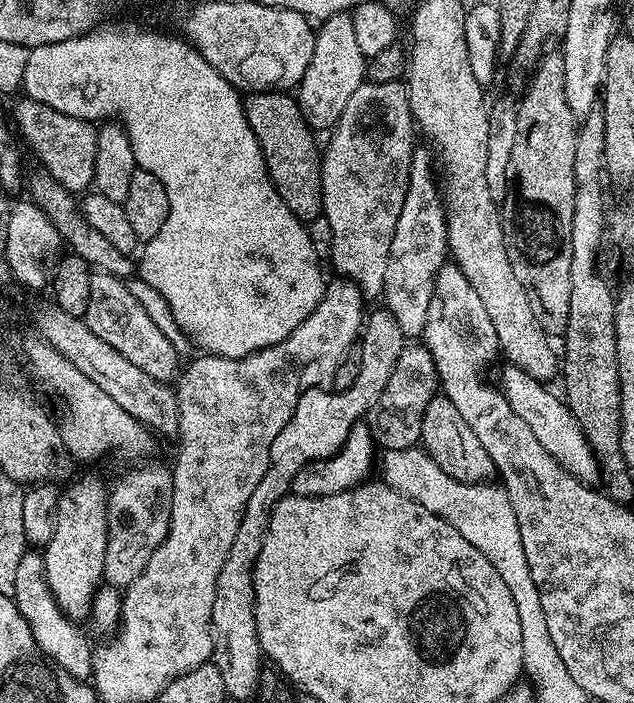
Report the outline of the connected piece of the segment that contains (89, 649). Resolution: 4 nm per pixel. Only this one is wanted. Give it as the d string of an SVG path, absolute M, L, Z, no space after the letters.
M25 551L22 562L18 562L18 571L14 577L14 590L11 597L16 601L22 618L30 626L34 634L34 642L42 649L51 660L62 670L66 670L77 678L88 678L92 675L93 645L88 645L84 632L79 623L69 620L68 615L58 606L52 597L50 586L46 582L44 573L44 557L39 551Z

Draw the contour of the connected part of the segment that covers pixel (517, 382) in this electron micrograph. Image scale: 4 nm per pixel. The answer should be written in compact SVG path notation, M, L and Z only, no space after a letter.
M505 363L503 367L498 387L504 393L506 402L510 402L510 408L514 410L514 414L518 414L522 422L526 422L530 430L534 430L534 435L538 438L538 442L542 442L546 454L550 454L550 458L558 461L567 472L577 476L583 484L599 485L602 480L600 463L597 462L582 426L574 418L567 403L557 393L556 397L541 381L530 378L518 366Z

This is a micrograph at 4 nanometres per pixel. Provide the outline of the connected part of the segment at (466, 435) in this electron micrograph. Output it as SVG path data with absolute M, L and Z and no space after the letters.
M437 394L422 414L420 444L428 457L438 462L438 466L442 466L446 474L450 474L450 478L458 478L460 482L467 484L483 484L497 475L494 462L490 454L486 454L482 442L478 442L474 430L470 430L470 425L464 421L462 414L458 414L454 402L450 402L450 398L443 394Z

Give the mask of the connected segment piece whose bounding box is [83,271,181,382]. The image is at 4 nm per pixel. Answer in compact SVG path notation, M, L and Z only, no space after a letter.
M103 271L93 275L90 282L90 306L86 306L83 320L88 323L90 330L94 330L94 334L98 334L98 338L102 338L102 342L110 342L110 346L114 346L122 358L134 362L138 370L146 370L150 378L168 382L177 375L181 357L175 346L158 330L158 326L138 304L123 279Z

